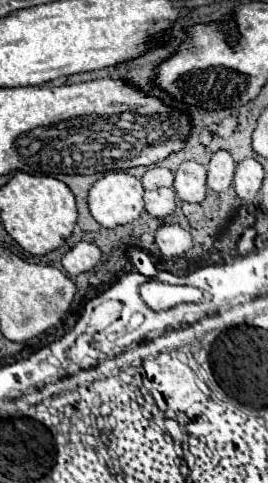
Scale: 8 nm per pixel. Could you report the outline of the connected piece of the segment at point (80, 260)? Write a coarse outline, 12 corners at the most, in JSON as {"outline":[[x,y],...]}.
{"outline":[[76,243],[64,257],[68,275],[90,271],[100,261],[94,243]]}

